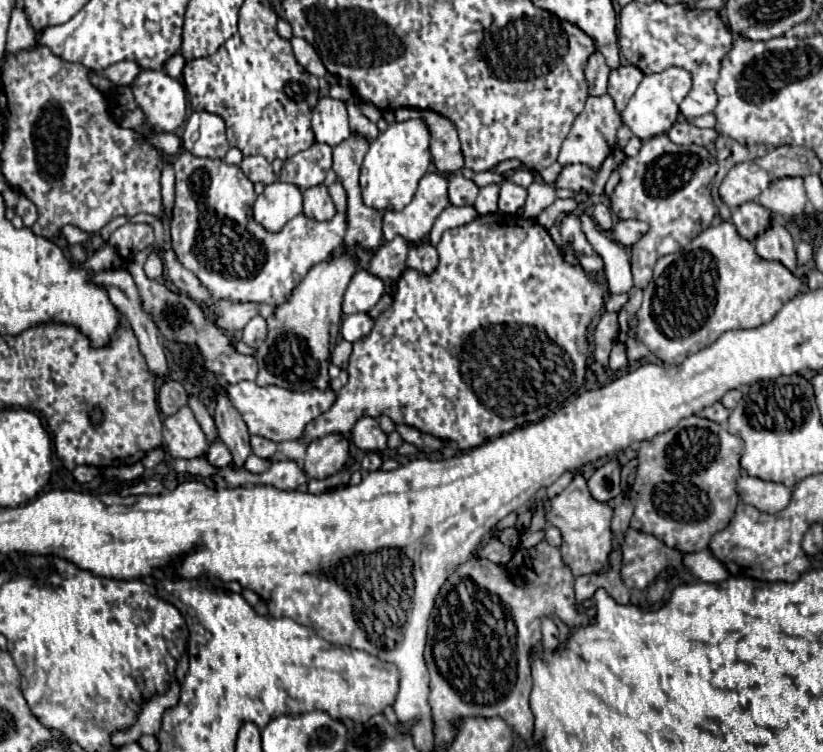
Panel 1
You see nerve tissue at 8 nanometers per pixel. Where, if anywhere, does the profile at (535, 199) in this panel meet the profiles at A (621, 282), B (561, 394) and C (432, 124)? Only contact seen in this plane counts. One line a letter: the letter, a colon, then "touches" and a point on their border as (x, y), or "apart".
A: apart
B: touches (528, 218)
C: apart

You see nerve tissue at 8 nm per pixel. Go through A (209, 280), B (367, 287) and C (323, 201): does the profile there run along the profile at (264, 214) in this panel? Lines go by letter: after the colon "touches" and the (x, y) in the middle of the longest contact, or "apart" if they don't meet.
A: touches (262, 225)
B: apart
C: touches (302, 201)

